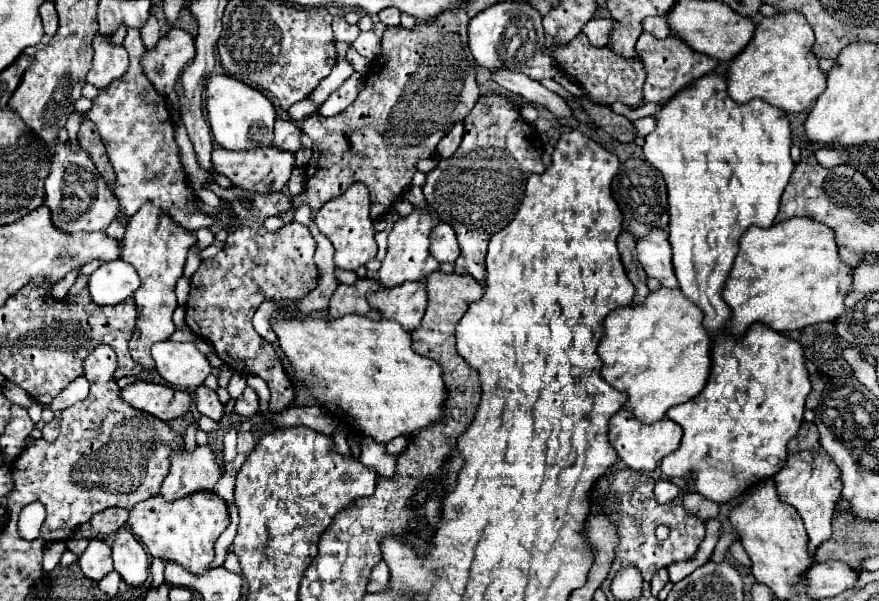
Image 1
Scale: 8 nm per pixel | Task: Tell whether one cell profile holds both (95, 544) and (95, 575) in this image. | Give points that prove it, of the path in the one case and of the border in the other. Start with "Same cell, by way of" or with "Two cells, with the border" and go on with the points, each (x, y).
Same cell, by way of (95, 560)

